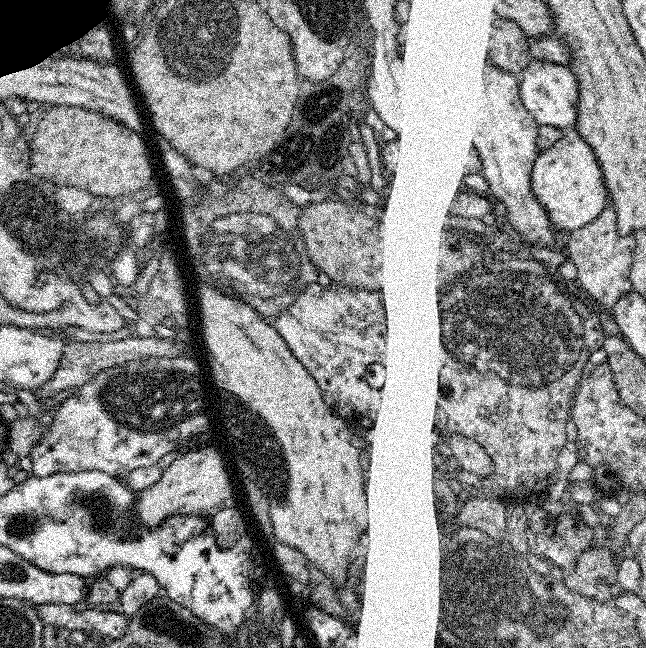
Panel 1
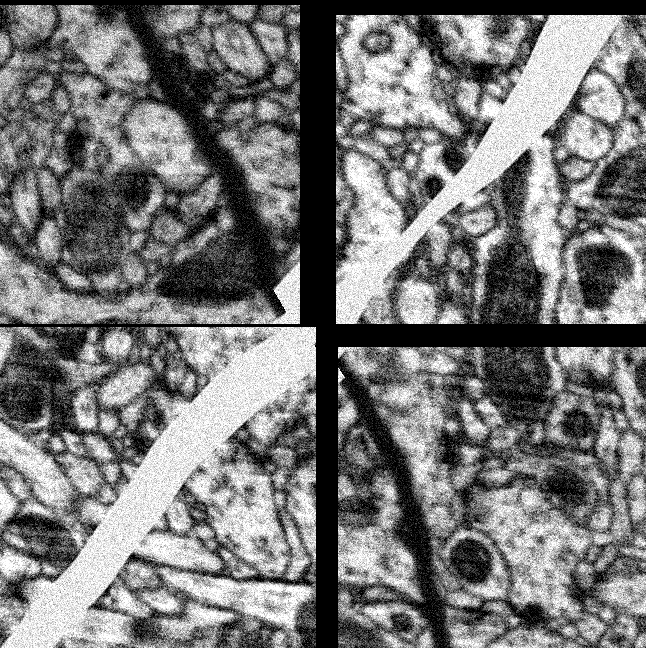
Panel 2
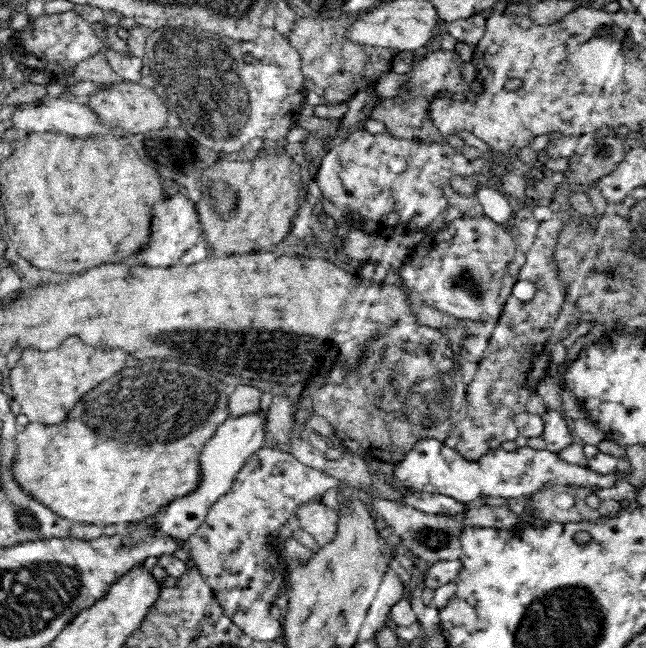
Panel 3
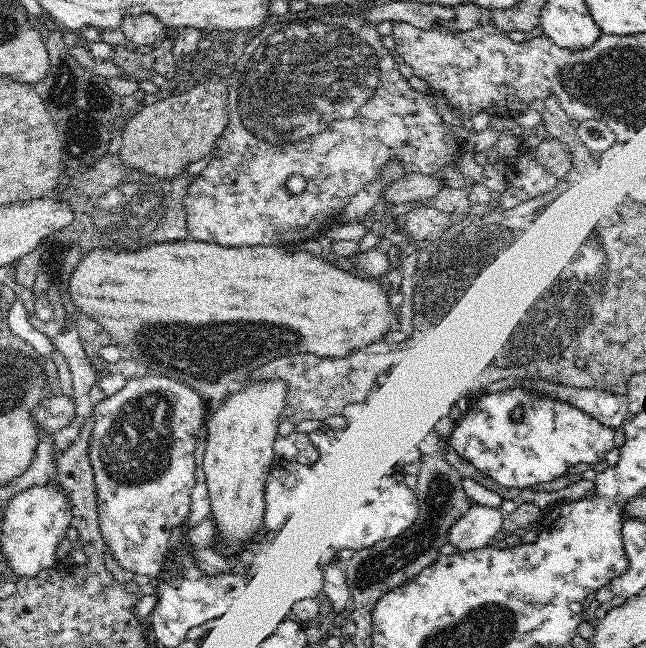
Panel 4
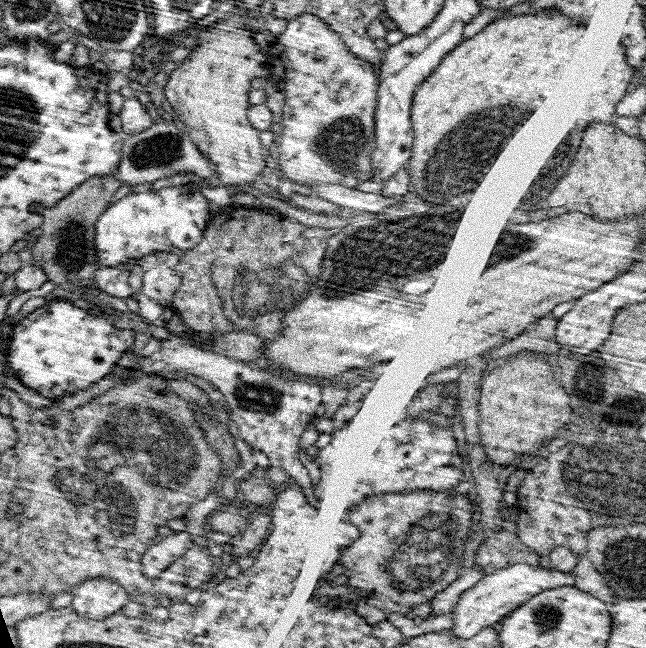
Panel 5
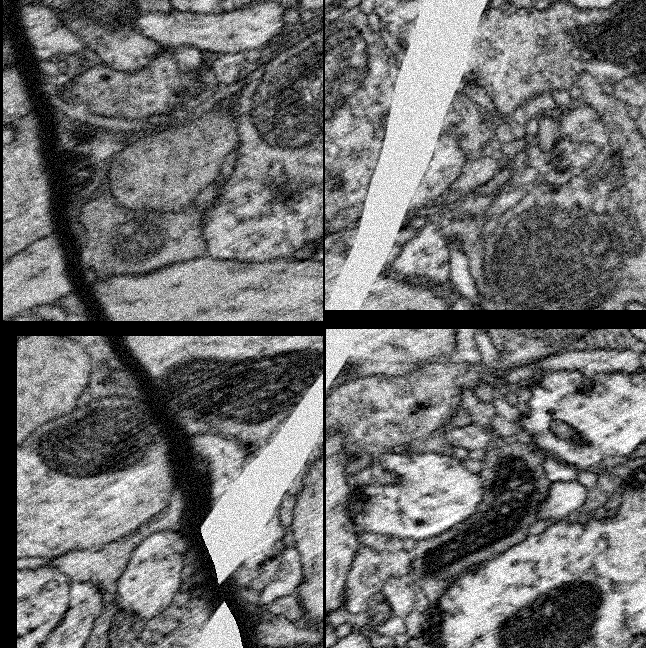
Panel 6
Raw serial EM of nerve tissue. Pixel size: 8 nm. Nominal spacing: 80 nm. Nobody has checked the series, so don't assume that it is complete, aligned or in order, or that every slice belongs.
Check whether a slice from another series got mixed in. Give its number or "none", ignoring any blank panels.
2

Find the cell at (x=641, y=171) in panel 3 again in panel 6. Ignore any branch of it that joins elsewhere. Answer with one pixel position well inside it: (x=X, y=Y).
(x=567, y=153)

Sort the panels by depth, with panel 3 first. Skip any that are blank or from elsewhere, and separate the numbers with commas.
3, 5, 6, 4, 1

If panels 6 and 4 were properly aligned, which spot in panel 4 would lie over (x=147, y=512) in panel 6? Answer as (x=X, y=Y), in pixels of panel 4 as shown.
(x=23, y=471)

